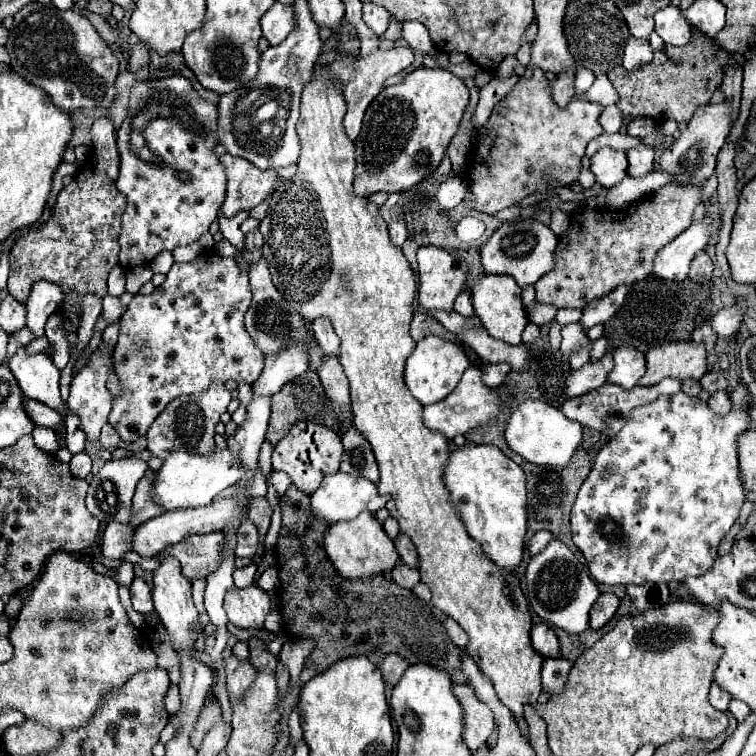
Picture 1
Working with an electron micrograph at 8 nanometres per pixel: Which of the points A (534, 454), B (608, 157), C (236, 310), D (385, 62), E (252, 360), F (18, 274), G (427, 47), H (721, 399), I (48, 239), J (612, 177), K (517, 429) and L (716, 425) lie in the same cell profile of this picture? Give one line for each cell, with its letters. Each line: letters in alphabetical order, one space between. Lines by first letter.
A K
B J
C E
D
F I
G
H
L

